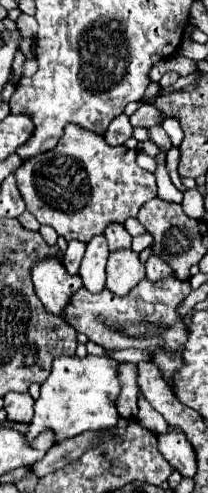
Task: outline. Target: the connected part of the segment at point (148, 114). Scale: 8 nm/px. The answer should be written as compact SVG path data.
M141 103L139 109L129 117L133 127L153 127L157 123L161 123L165 117L165 113L161 109L155 109L149 103Z

